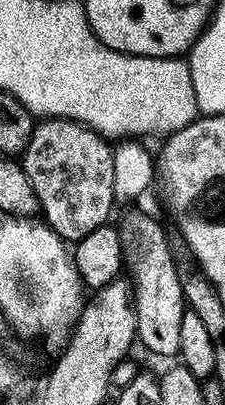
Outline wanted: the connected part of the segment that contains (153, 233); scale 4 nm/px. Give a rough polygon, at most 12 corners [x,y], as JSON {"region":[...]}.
{"region":[[144,212],[118,224],[136,340],[179,357],[182,272]]}

